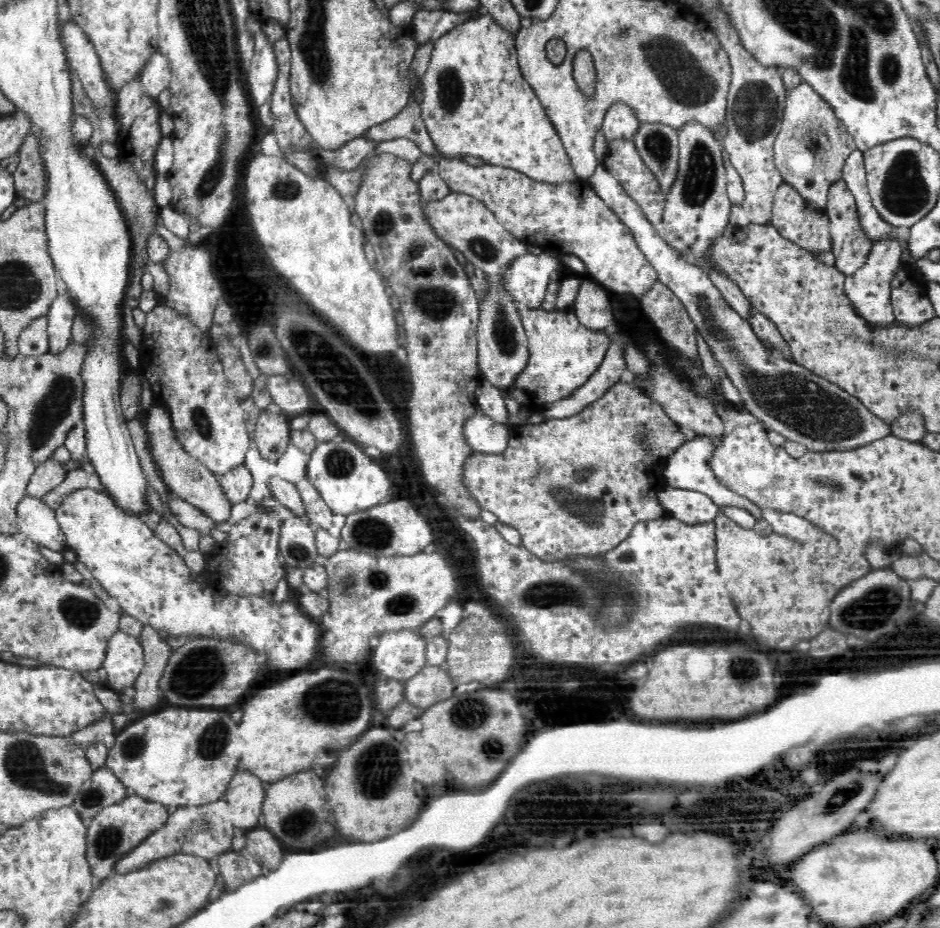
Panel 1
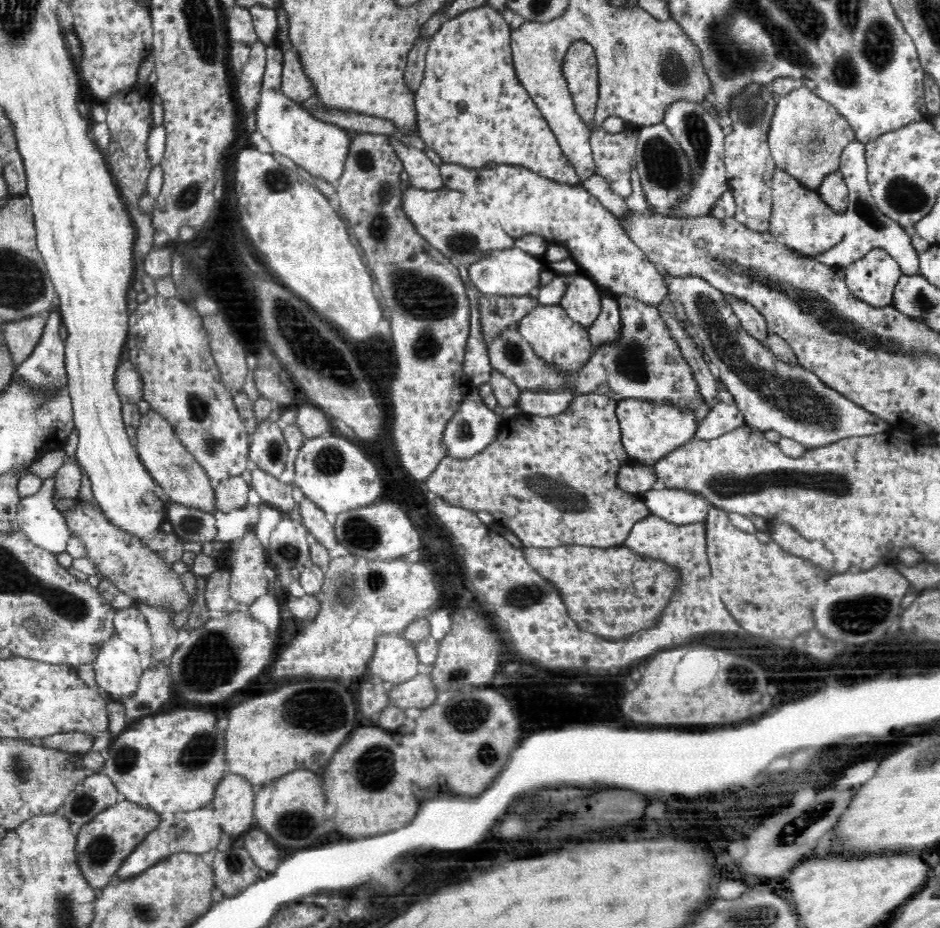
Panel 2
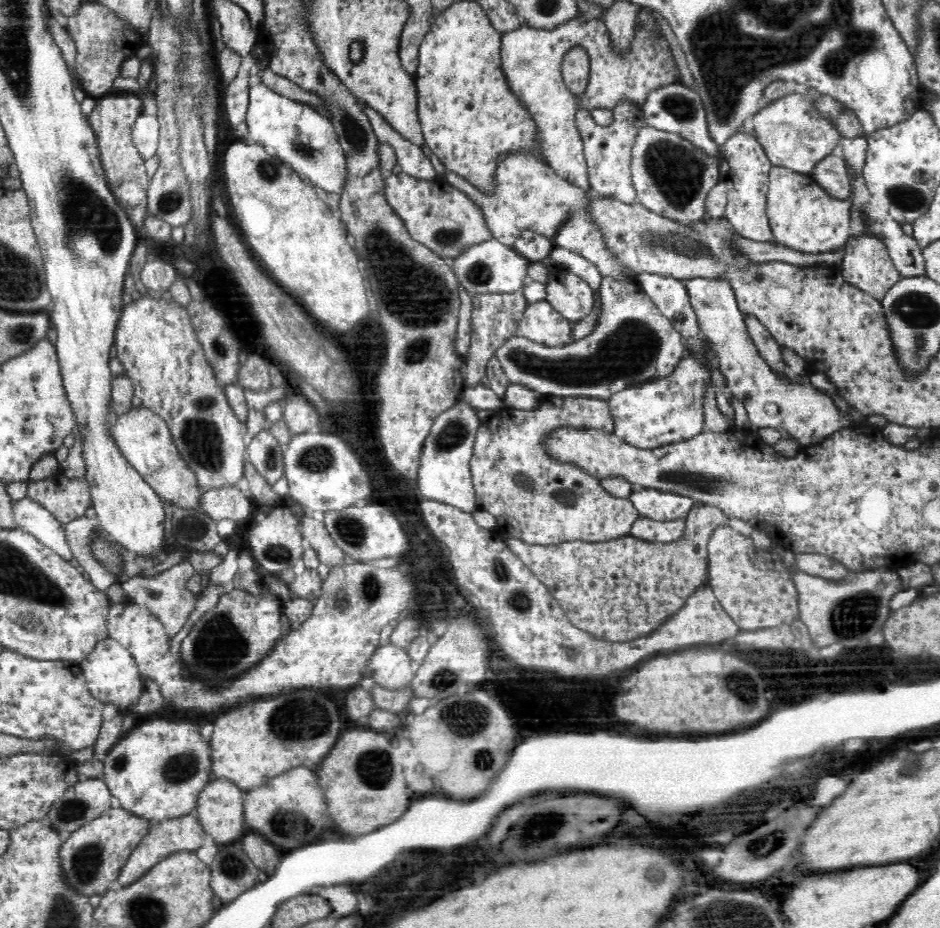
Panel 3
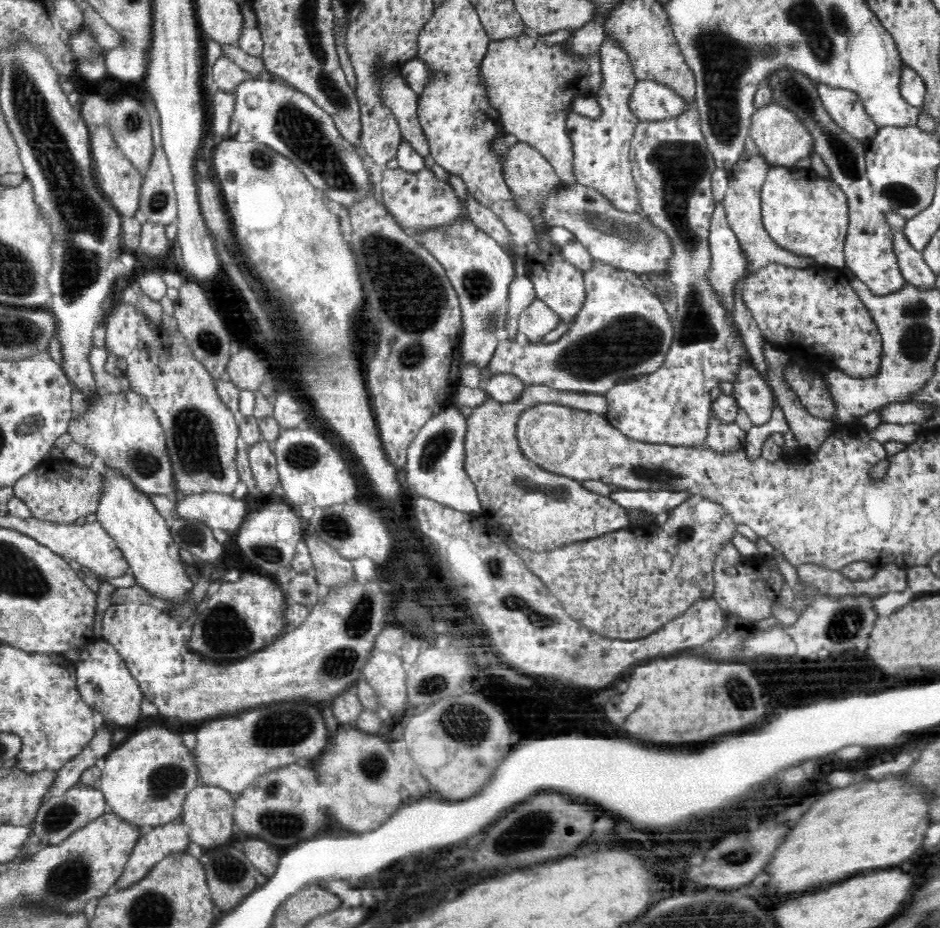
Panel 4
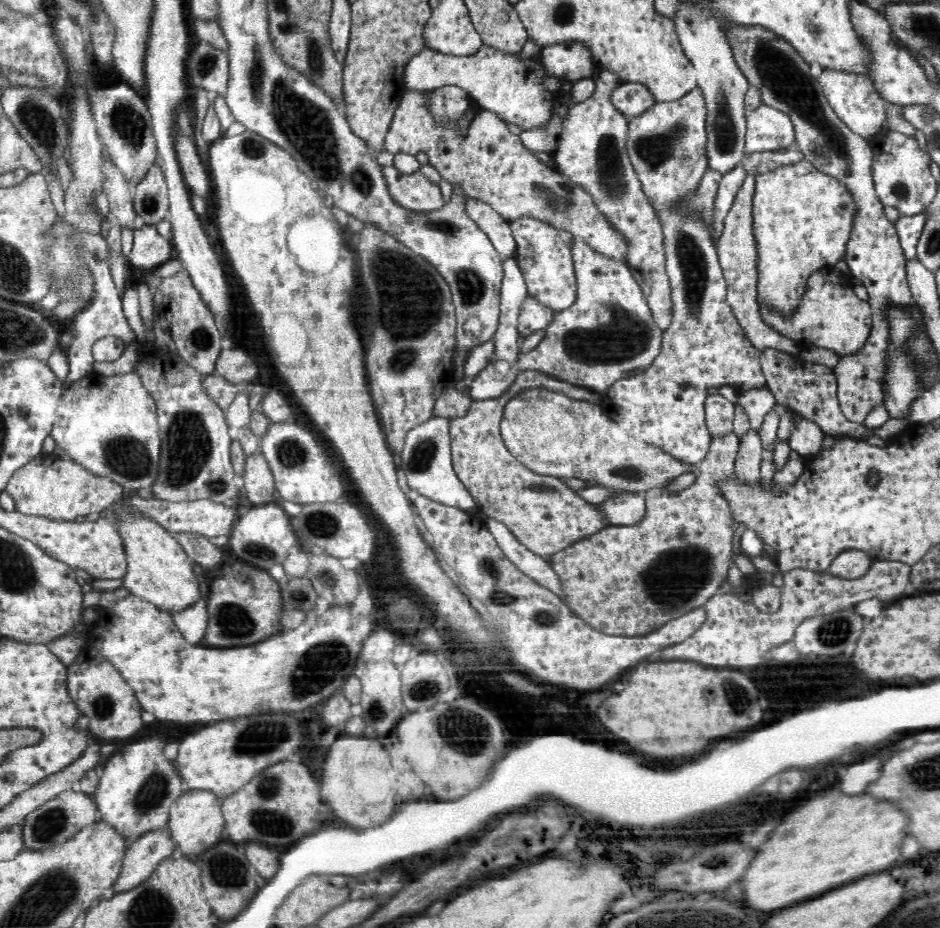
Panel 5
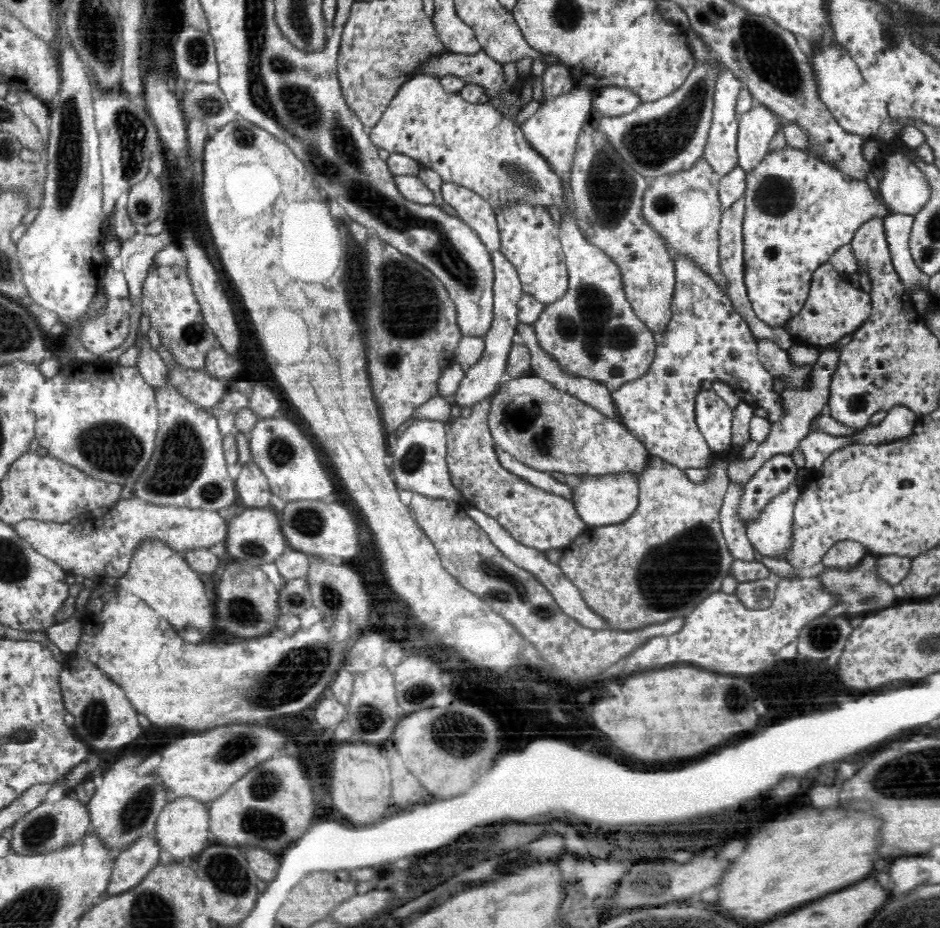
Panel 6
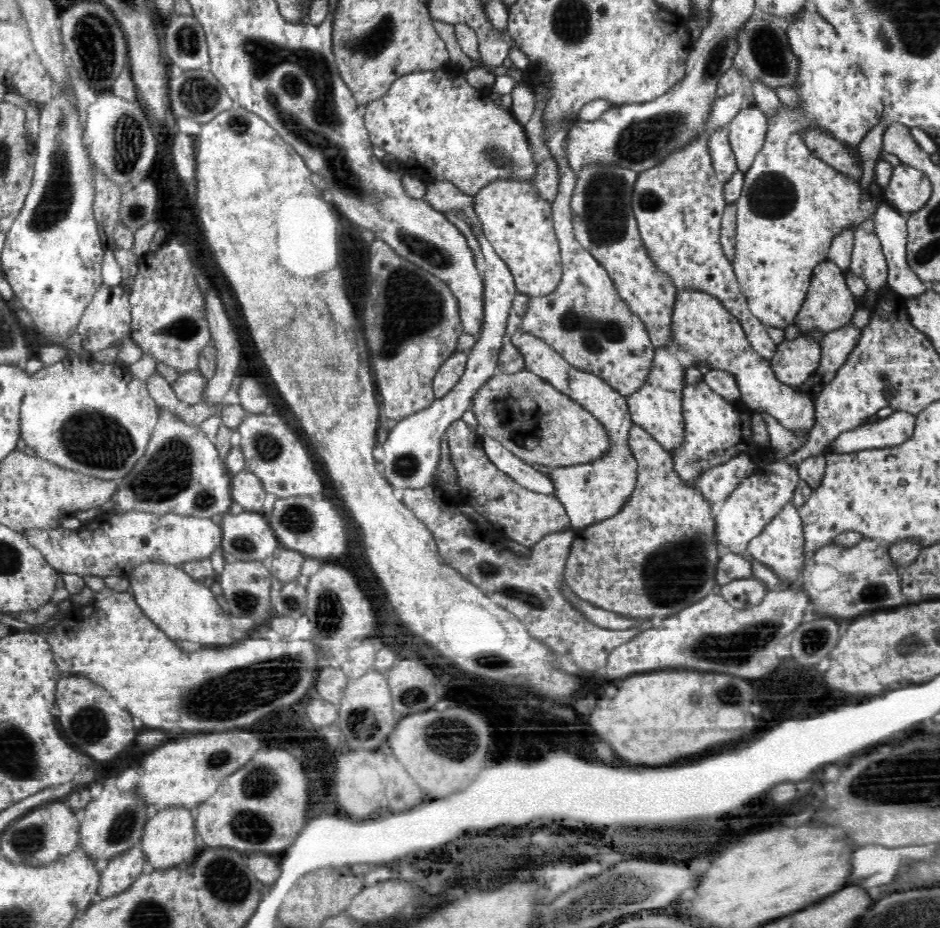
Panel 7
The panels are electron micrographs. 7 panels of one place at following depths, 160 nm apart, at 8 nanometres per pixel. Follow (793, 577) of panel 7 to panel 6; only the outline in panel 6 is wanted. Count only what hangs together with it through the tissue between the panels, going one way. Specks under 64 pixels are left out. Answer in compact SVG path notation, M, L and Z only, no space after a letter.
M795 482L790 484L775 496L772 508L762 512L759 523L747 527L749 541L762 556L785 559L792 542L794 506L801 493Z

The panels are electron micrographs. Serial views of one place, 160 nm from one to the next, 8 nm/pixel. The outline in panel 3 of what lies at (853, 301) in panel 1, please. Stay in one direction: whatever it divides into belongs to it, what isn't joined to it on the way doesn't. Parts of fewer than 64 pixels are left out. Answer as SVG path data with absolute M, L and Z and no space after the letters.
M874 236L850 238L845 244L845 253L839 267L848 284L871 294L879 301L902 277L899 270L896 270L886 245Z

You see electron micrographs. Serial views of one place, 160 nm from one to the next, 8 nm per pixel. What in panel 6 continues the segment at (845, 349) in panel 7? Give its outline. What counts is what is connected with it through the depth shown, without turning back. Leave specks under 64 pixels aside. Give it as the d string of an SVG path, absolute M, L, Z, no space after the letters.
M836 344L828 345L819 354L818 360L813 364L812 374L807 378L807 385L799 389L784 389L780 395L782 405L784 405L784 414L780 416L778 422L770 424L770 434L764 442L759 443L758 450L747 459L741 461L732 461L728 465L727 473L729 484L745 484L754 476L760 467L773 456L778 454L791 454L792 450L796 449L800 439L806 436L811 430L809 429L811 420L820 413L825 412L829 399L829 390L831 380L836 373L838 362L840 362L840 349L836 349Z

